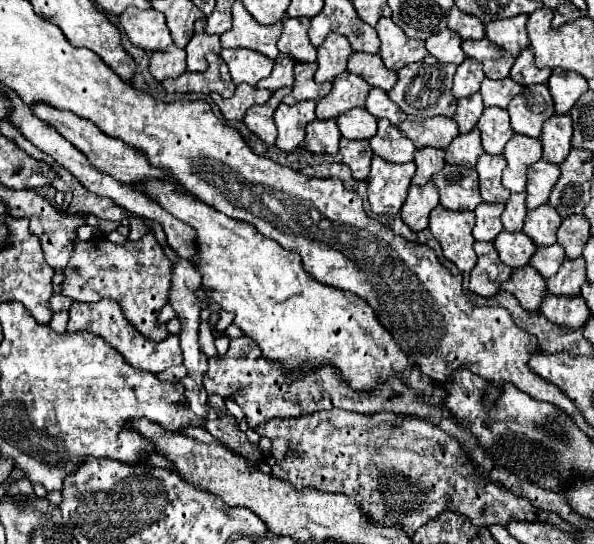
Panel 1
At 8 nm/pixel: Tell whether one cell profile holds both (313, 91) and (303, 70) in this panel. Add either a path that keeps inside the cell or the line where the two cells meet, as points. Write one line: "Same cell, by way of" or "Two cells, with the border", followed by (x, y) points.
Same cell, by way of (302, 82)

